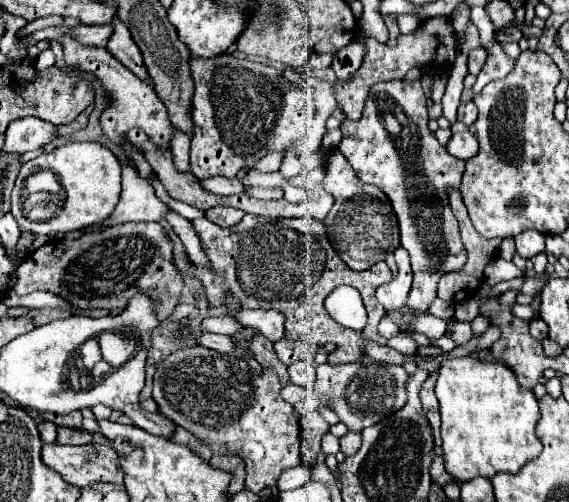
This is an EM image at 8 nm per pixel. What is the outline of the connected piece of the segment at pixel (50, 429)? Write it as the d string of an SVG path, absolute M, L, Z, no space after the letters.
M41 421L39 423L39 433L45 443L53 443L57 439L57 425L51 421Z

